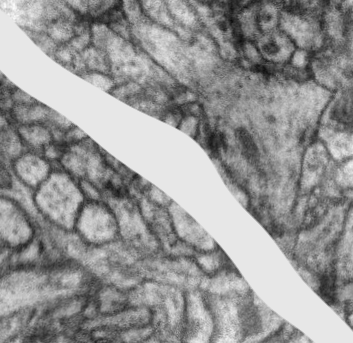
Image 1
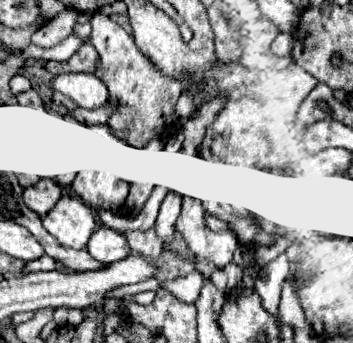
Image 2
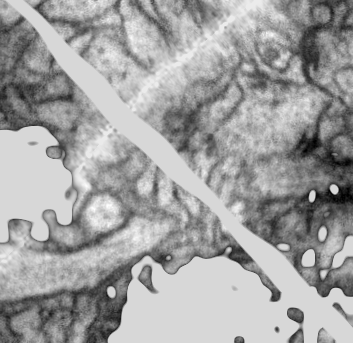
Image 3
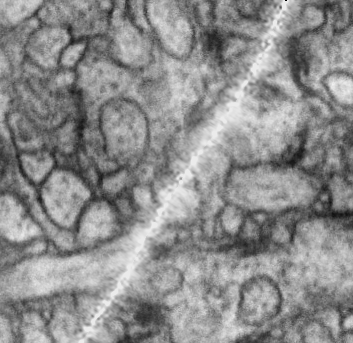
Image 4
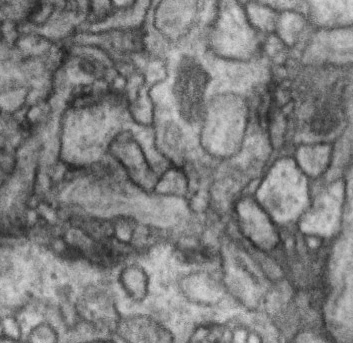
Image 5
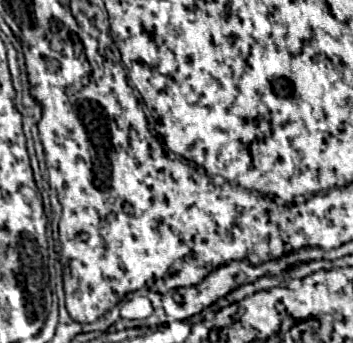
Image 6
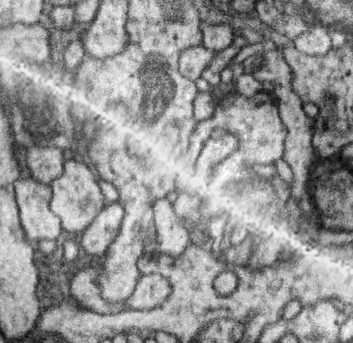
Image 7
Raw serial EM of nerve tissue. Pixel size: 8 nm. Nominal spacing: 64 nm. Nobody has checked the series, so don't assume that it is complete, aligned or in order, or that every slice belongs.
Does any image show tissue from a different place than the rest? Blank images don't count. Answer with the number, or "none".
6

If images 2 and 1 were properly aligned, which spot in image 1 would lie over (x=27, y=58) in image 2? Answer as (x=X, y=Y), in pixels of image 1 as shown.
(x=4, y=90)

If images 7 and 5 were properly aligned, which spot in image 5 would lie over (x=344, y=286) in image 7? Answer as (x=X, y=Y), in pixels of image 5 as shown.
(x=17, y=286)

